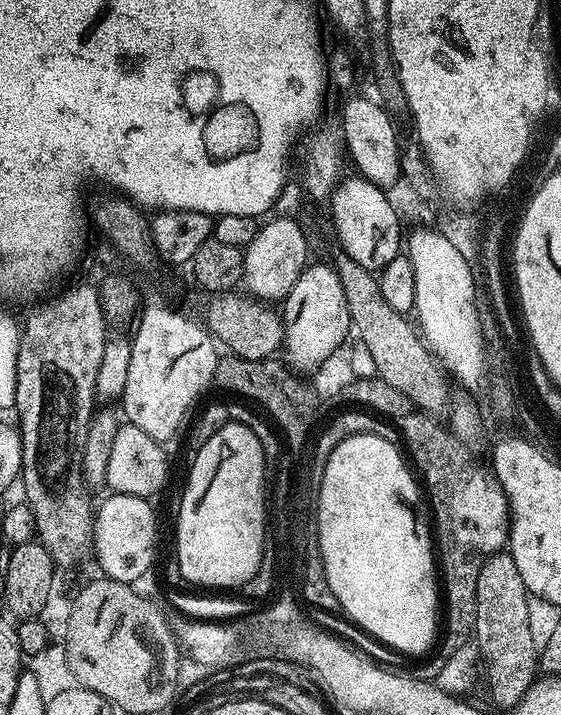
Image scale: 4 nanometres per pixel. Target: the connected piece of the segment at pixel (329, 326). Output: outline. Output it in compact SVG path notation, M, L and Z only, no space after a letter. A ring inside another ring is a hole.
M309 263L308 267L298 278L298 282L294 282L290 294L284 297L282 301L282 317L284 323L283 347L286 350L288 348L289 358L287 357L287 359L293 365L296 363L301 364L304 368L316 368L323 360L330 359L339 350L340 343L347 336L350 336L352 319L350 318L350 310L346 306L346 294L342 294L342 282L331 263Z

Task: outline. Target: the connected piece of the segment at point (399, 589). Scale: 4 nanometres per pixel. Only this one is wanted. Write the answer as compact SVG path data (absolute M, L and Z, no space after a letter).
M364 433L346 438L330 454L318 498L322 562L330 590L334 590L344 616L370 635L377 636L382 643L412 656L426 651L432 639L434 644L438 636L438 564L434 559L434 540L429 525L427 528L416 513L420 496L422 500L417 477L405 453L385 438Z

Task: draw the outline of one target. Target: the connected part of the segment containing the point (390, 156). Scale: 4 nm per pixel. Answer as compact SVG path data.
M352 96L340 112L340 128L344 131L342 140L347 155L356 163L355 171L371 184L385 190L391 189L391 184L402 176L402 150L400 152L396 130L387 110L368 96Z

